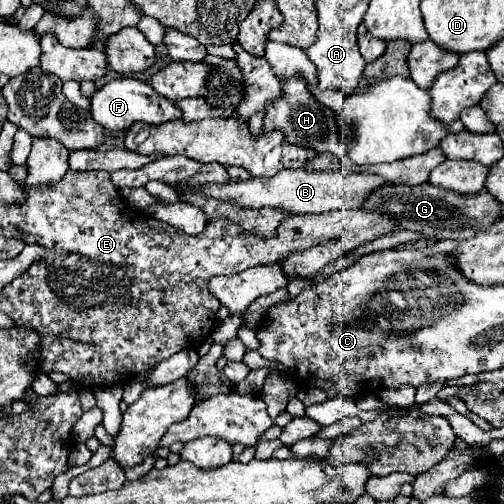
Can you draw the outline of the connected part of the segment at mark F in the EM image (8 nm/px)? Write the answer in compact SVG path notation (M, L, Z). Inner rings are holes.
M118 78L104 84L92 96L92 118L110 132L126 132L134 122L146 124L164 124L170 120L180 120L180 108L168 98L160 96L150 84L134 80L134 78Z

